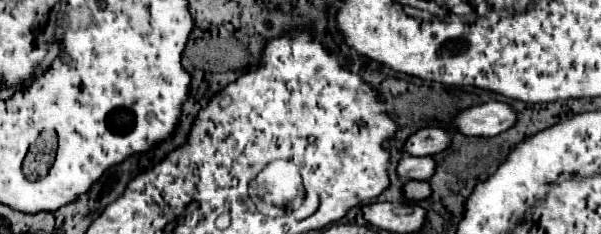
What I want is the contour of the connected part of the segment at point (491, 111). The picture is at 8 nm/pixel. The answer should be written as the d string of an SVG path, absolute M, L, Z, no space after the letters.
M489 101L471 109L465 109L453 121L455 129L465 135L479 135L479 137L495 137L505 129L511 129L517 123L517 113L513 107L501 101Z

